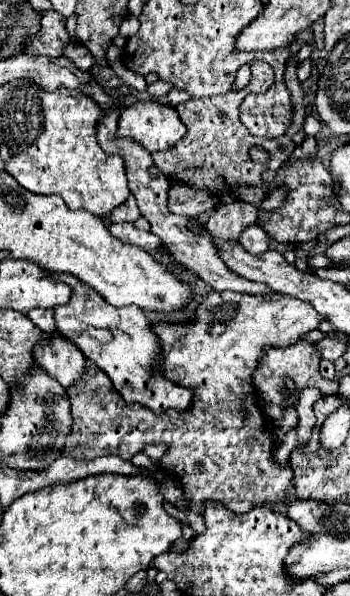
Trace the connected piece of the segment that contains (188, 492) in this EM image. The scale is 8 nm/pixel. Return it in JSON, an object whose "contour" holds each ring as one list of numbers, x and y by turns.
{"contour":[[210,292,204,296,202,304,196,308,194,316,182,322,152,322,152,330,158,336,162,358,154,372,162,374,178,386,190,386,194,390,192,404,188,410,166,410,162,414,152,412,138,404,128,404,112,388,110,378,86,360,86,376,68,388,72,428,66,436,66,446,60,456,70,456,74,460,94,460,98,456,120,456,122,460,132,460,146,444,168,444,168,452,160,458,160,466,180,482,190,508,198,514,204,510,206,500,222,502,234,514,246,514,258,504,284,502,292,488,292,468,290,464,280,464,274,458,274,428,264,420,264,412,258,404,258,394,252,384,252,372,258,366,264,352,270,346,290,346,302,334,316,330,322,316,298,298,284,294,274,296,250,296,238,292]]}

